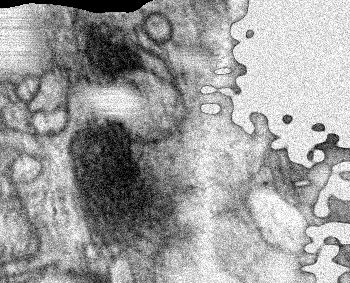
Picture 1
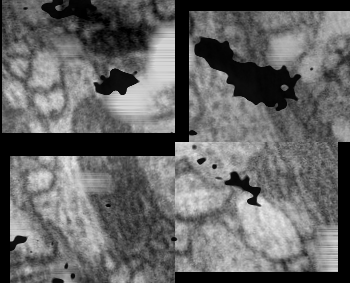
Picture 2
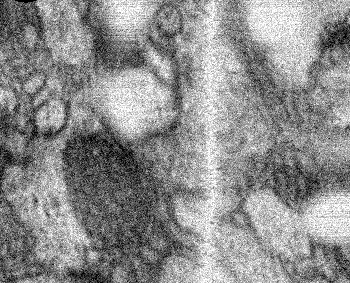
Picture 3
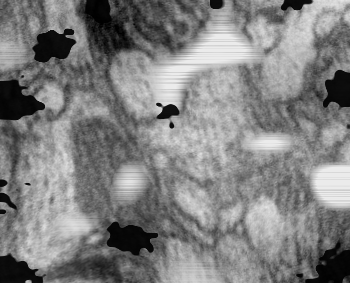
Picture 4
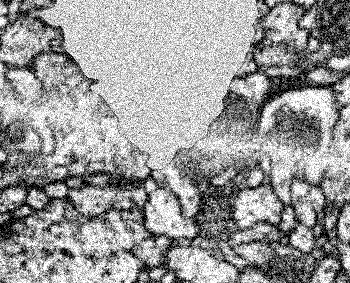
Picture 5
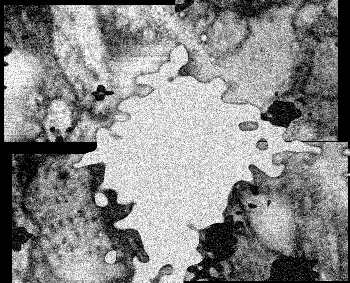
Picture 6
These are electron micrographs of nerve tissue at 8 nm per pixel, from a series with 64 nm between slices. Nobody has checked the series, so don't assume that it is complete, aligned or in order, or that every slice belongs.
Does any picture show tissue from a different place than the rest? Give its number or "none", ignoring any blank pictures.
5

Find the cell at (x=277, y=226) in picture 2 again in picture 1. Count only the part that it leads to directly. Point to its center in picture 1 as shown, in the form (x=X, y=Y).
(x=282, y=225)

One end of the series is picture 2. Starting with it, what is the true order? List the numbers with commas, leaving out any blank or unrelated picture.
2, 1, 3, 4, 6

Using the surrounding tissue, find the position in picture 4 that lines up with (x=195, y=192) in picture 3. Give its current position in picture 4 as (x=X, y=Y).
(x=200, y=181)

